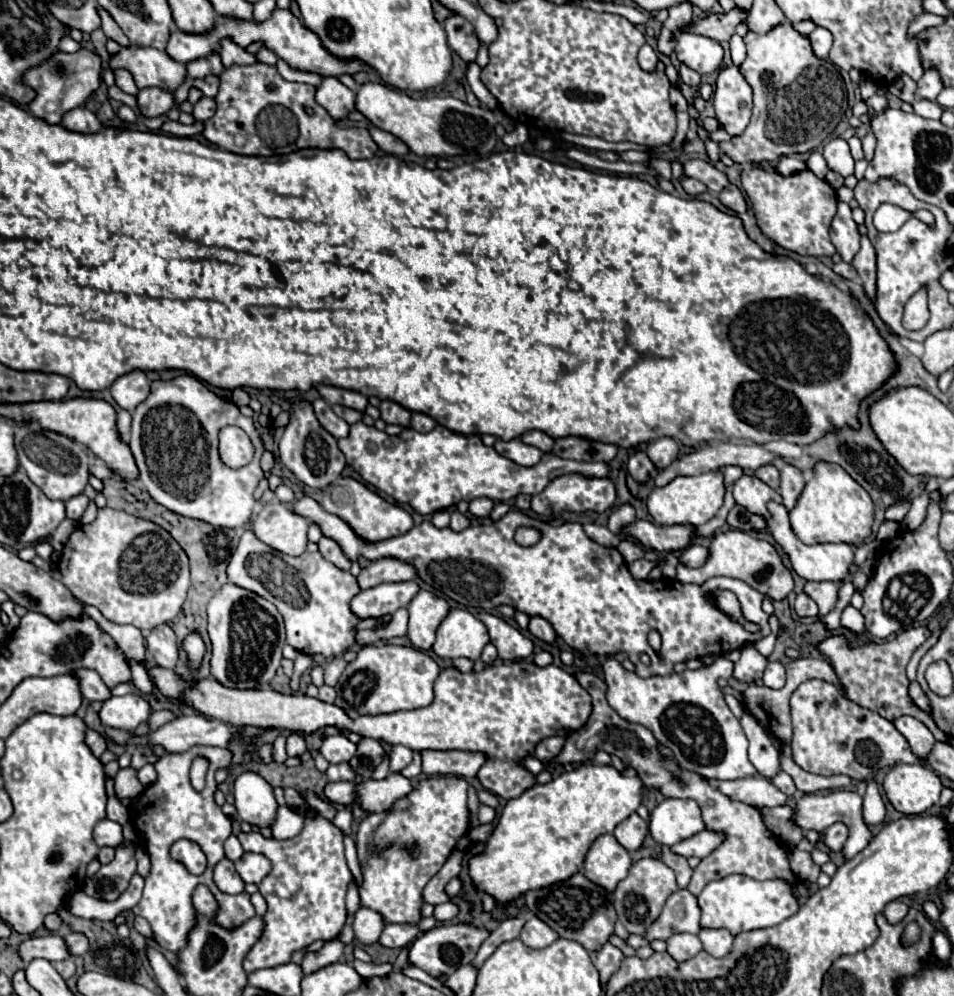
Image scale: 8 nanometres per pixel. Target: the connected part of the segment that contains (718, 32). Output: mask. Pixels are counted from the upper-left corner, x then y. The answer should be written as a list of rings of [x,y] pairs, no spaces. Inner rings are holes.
[[[732,9],[728,15],[716,15],[716,13],[708,13],[706,17],[698,19],[696,23],[690,23],[686,25],[686,29],[680,29],[680,31],[688,31],[688,33],[694,33],[694,35],[704,35],[704,37],[710,37],[714,41],[728,41],[732,35],[734,35],[734,29],[740,21],[746,19],[746,13],[740,11],[740,9]]]

